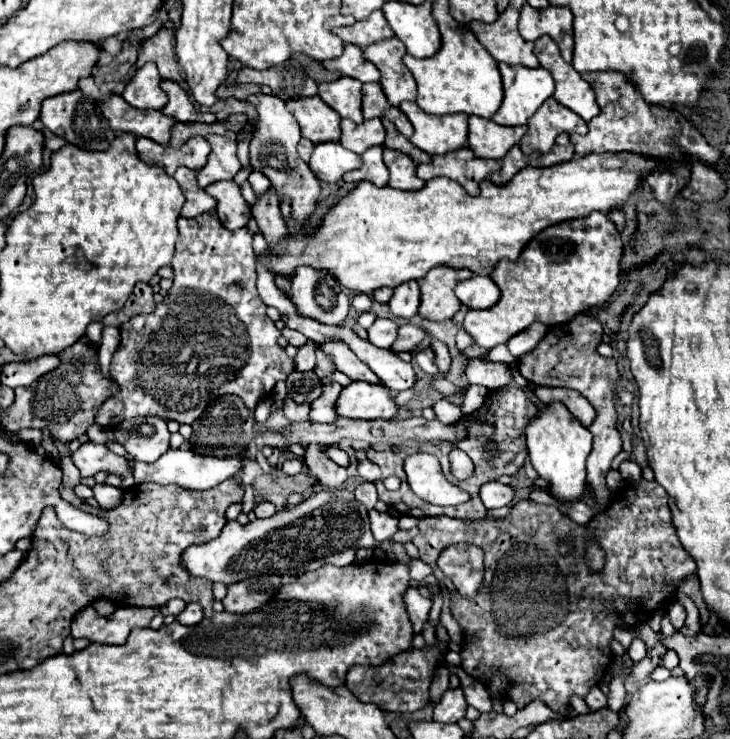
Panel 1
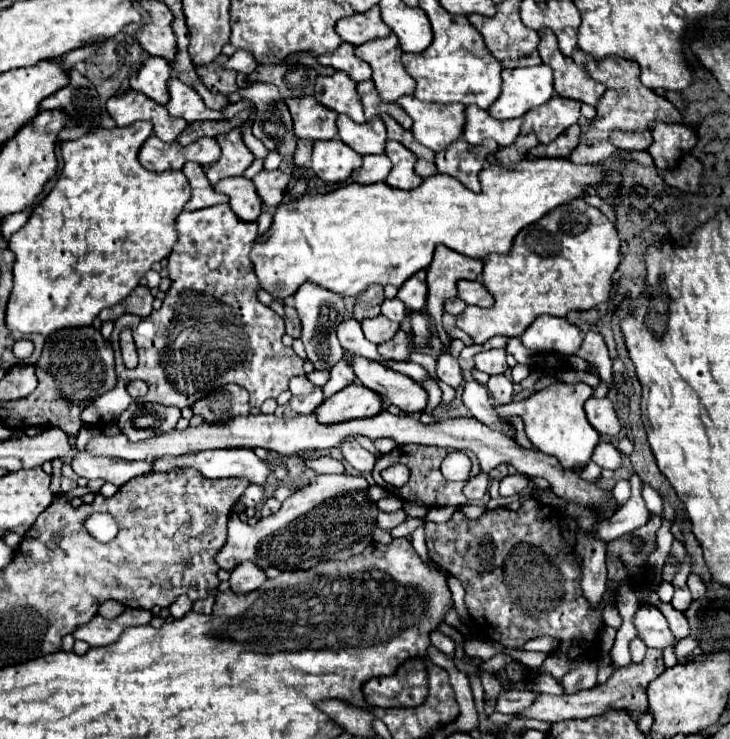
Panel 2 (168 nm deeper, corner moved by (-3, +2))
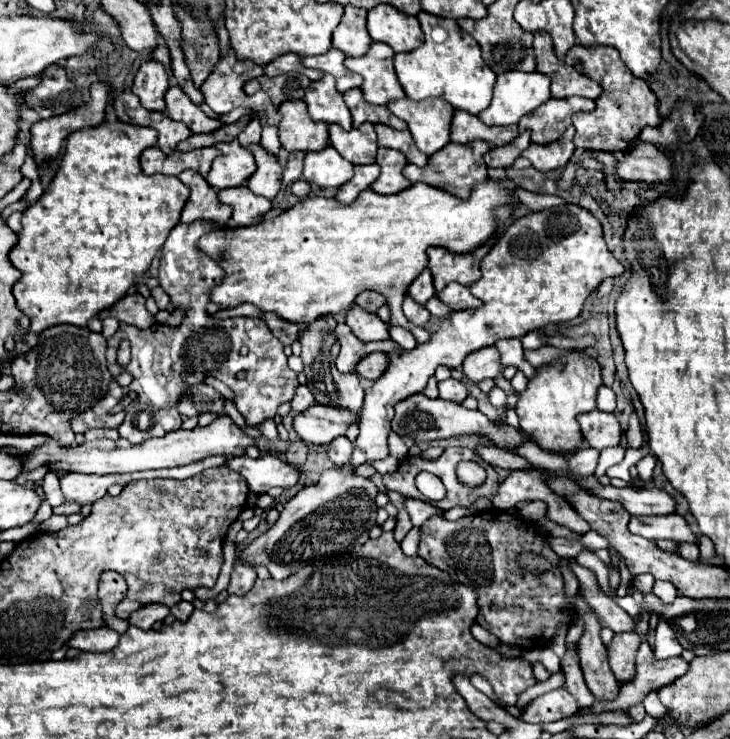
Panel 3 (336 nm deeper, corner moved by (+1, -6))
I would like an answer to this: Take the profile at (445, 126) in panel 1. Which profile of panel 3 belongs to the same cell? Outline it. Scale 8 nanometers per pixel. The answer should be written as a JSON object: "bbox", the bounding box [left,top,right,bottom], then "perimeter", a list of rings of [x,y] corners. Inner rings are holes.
{"bbox":[387,98,455,156],"perimeter":[[[401,98],[387,104],[387,108],[407,122],[417,148],[431,156],[449,144],[449,126],[455,108],[443,98],[427,98],[421,102]]]}

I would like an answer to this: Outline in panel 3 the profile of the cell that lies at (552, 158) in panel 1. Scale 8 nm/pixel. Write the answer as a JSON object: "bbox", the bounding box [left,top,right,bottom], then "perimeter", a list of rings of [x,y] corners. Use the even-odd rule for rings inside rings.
{"bbox":[523,126,575,172],"perimeter":[[[569,126],[565,130],[565,134],[557,142],[551,142],[551,144],[531,144],[523,152],[523,156],[533,164],[533,168],[537,168],[541,172],[563,168],[569,162],[573,150],[575,150],[573,136],[575,136],[575,128]]]}

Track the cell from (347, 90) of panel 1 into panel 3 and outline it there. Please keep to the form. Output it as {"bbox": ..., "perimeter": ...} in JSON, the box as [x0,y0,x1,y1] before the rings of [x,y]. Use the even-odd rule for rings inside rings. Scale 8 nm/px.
{"bbox":[305,74,351,130],"perimeter":[[[325,74],[321,80],[311,82],[305,92],[307,112],[313,120],[321,120],[327,124],[339,124],[345,130],[351,130],[351,112],[343,102],[341,92],[335,88],[335,78]]]}

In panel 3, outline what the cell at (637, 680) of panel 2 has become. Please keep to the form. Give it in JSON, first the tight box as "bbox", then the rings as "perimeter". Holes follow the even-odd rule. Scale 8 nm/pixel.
{"bbox":[589,642,689,712],"perimeter":[[[641,642],[641,648],[637,652],[637,676],[631,682],[621,684],[619,696],[613,702],[595,702],[589,712],[605,712],[605,710],[627,710],[633,704],[643,702],[643,698],[651,690],[659,690],[661,686],[667,686],[669,682],[675,682],[681,674],[689,670],[689,662],[681,656],[667,658],[667,660],[655,660],[651,648],[647,642]]]}

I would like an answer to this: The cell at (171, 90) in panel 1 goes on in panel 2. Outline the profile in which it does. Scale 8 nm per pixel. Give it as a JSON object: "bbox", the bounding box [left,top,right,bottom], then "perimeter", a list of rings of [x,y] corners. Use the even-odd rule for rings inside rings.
{"bbox":[167,78,223,122],"perimeter":[[[179,78],[169,80],[169,94],[171,100],[167,104],[167,110],[171,116],[185,118],[187,122],[197,122],[197,120],[221,120],[223,114],[217,110],[209,110],[201,96],[187,84],[183,84]]]}

